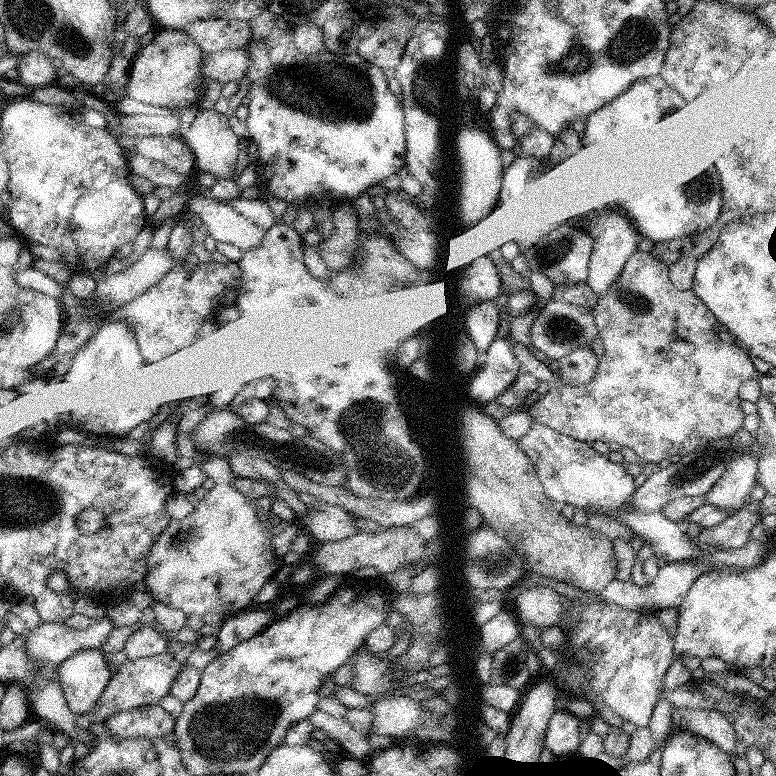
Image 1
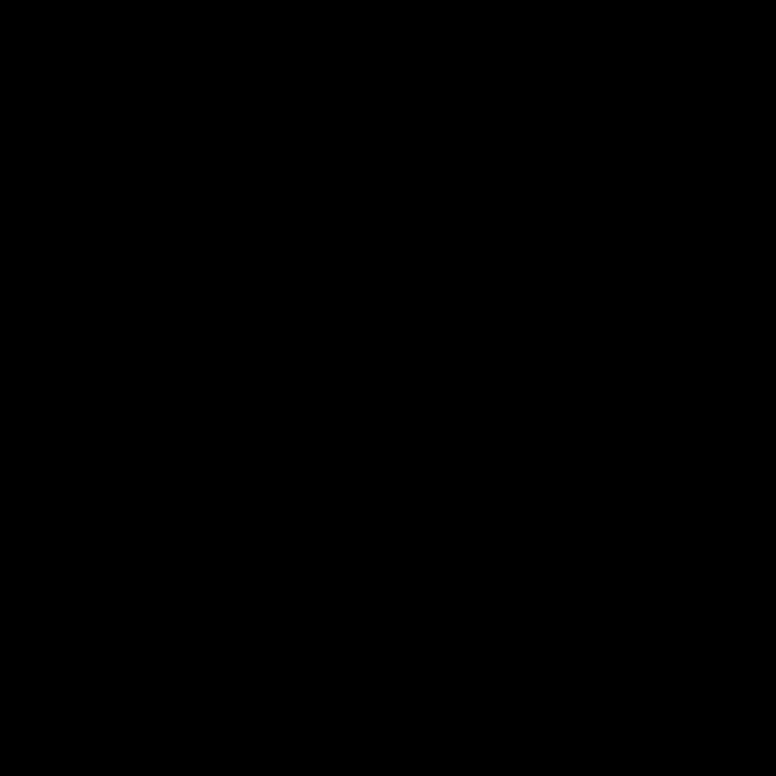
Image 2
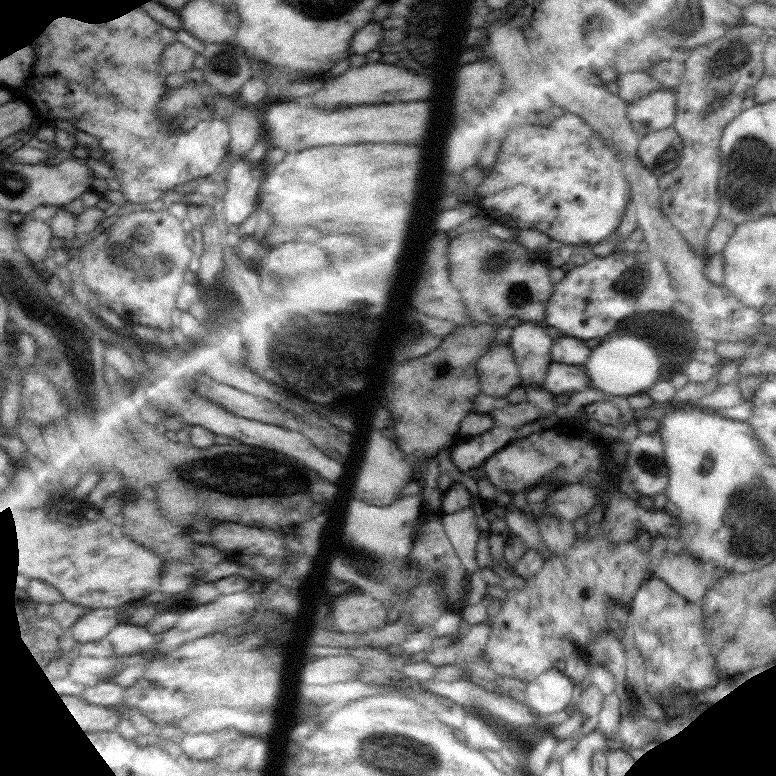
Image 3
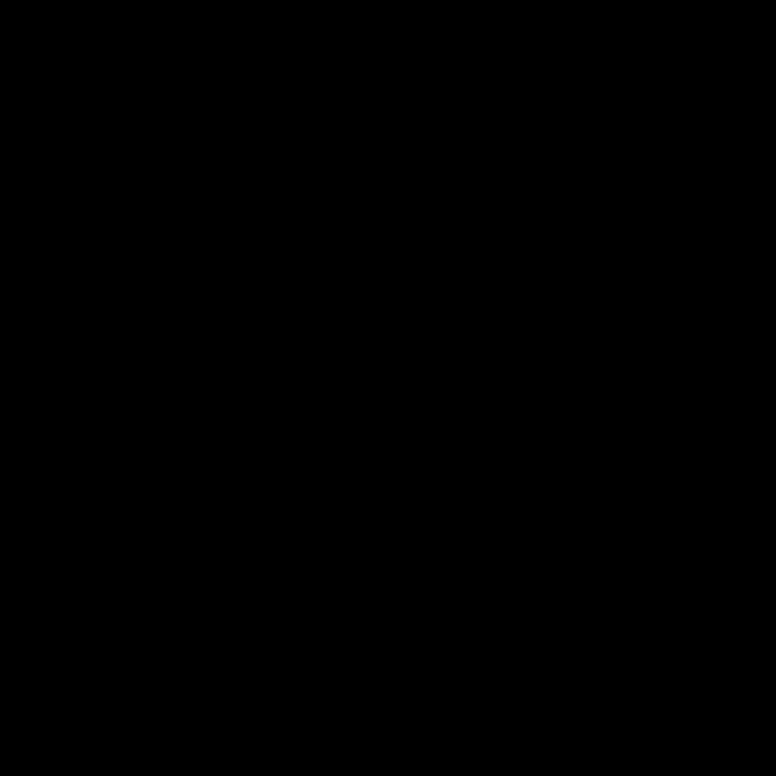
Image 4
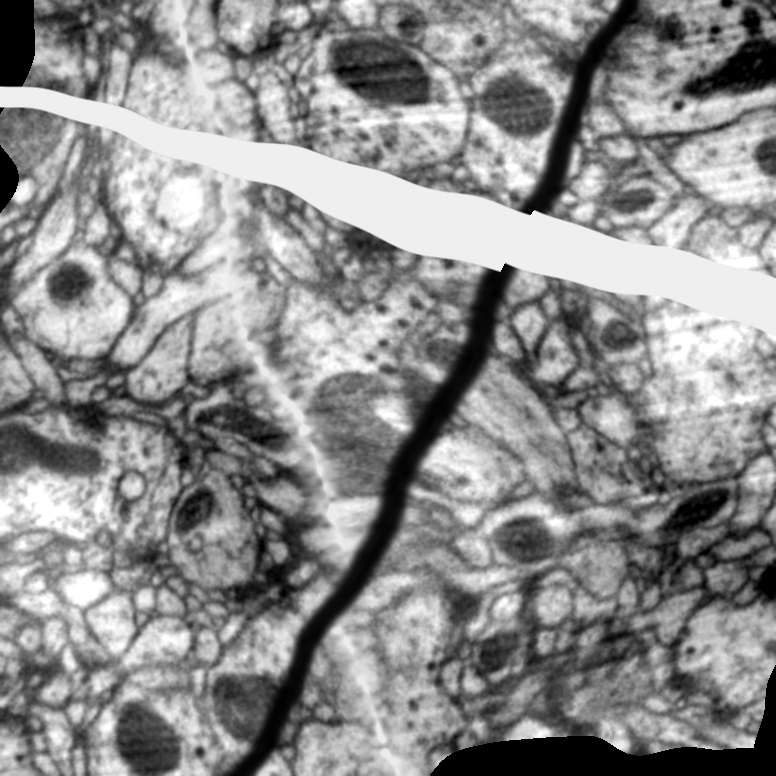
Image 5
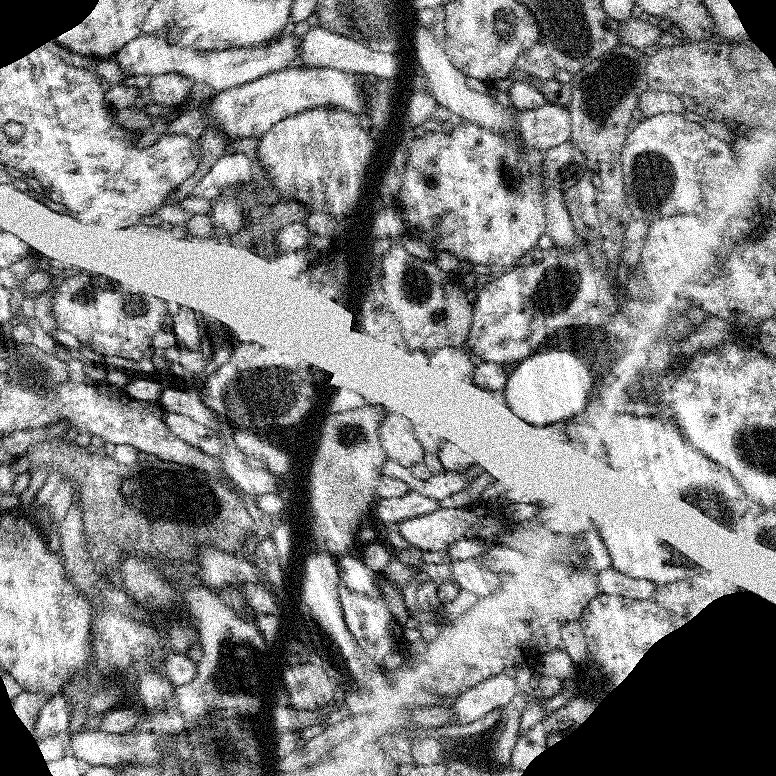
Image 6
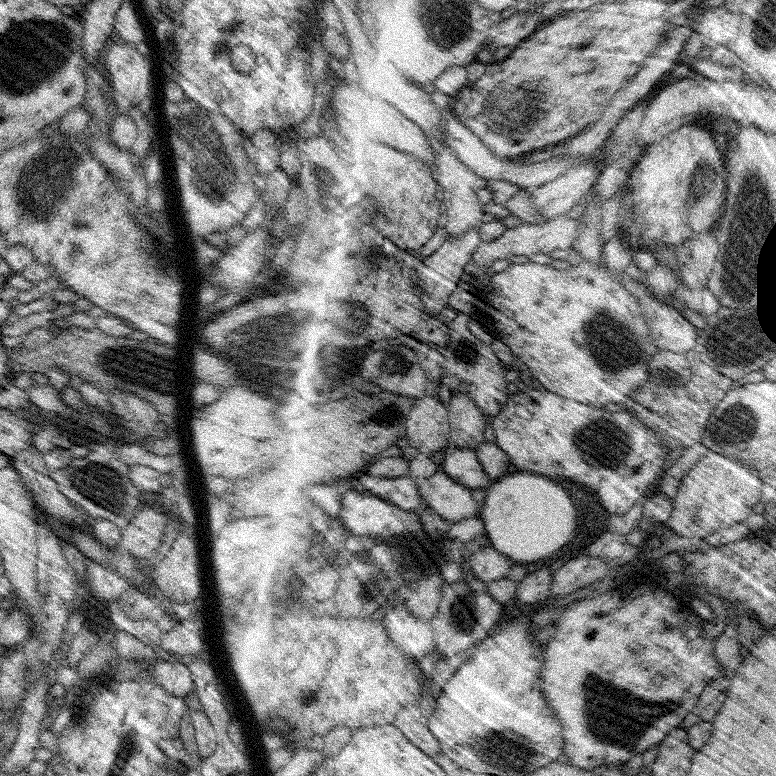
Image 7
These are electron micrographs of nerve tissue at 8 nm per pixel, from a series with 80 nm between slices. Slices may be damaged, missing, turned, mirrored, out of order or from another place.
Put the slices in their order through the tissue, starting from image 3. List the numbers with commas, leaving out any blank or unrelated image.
3, 6, 7, 5, 1

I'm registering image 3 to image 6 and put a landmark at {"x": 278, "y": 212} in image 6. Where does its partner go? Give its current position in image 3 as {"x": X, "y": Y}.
{"x": 284, "y": 226}

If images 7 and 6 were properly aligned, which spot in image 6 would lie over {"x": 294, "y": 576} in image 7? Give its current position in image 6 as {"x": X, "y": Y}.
{"x": 428, "y": 594}

